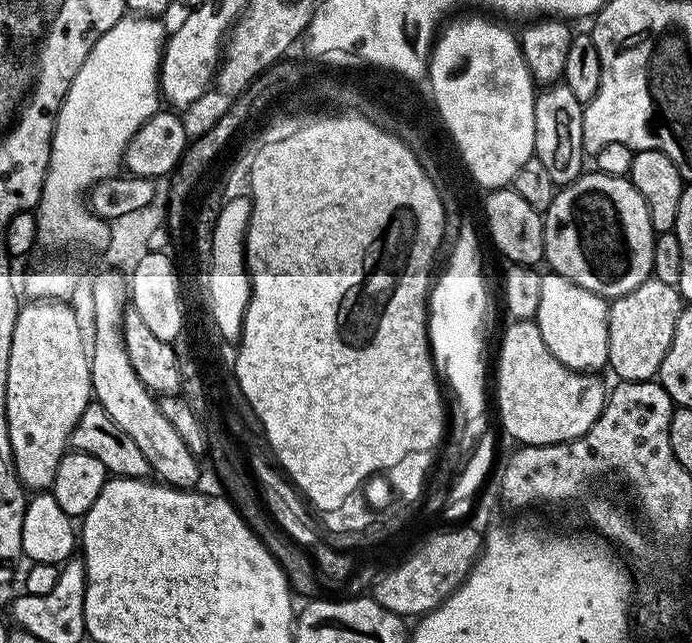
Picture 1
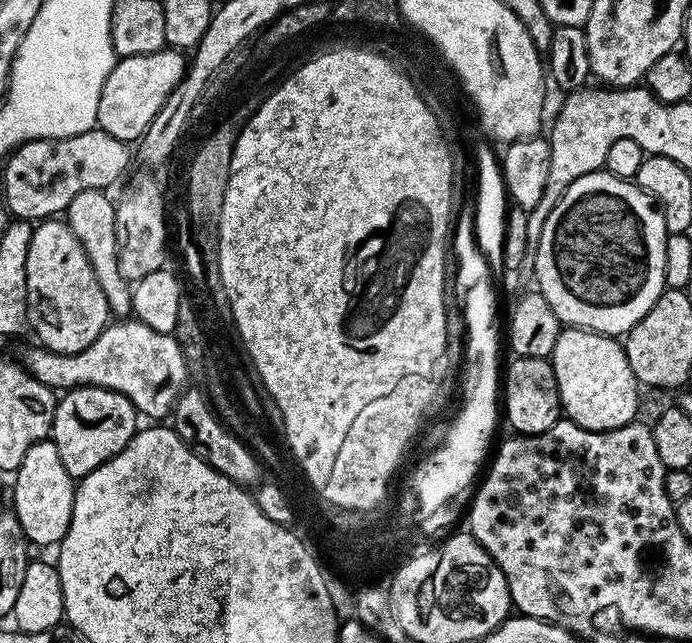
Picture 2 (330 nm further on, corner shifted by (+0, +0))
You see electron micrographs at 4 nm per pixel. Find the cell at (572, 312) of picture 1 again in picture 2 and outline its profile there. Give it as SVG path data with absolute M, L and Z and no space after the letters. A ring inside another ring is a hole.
M565 327L558 334L558 342L554 342L554 350L550 357L554 370L554 378L560 395L560 407L563 415L578 426L595 432L614 430L618 426L626 426L637 419L640 408L641 385L634 370L630 370L630 362L624 353L623 343L617 337L606 336L602 332L591 332L589 328Z

